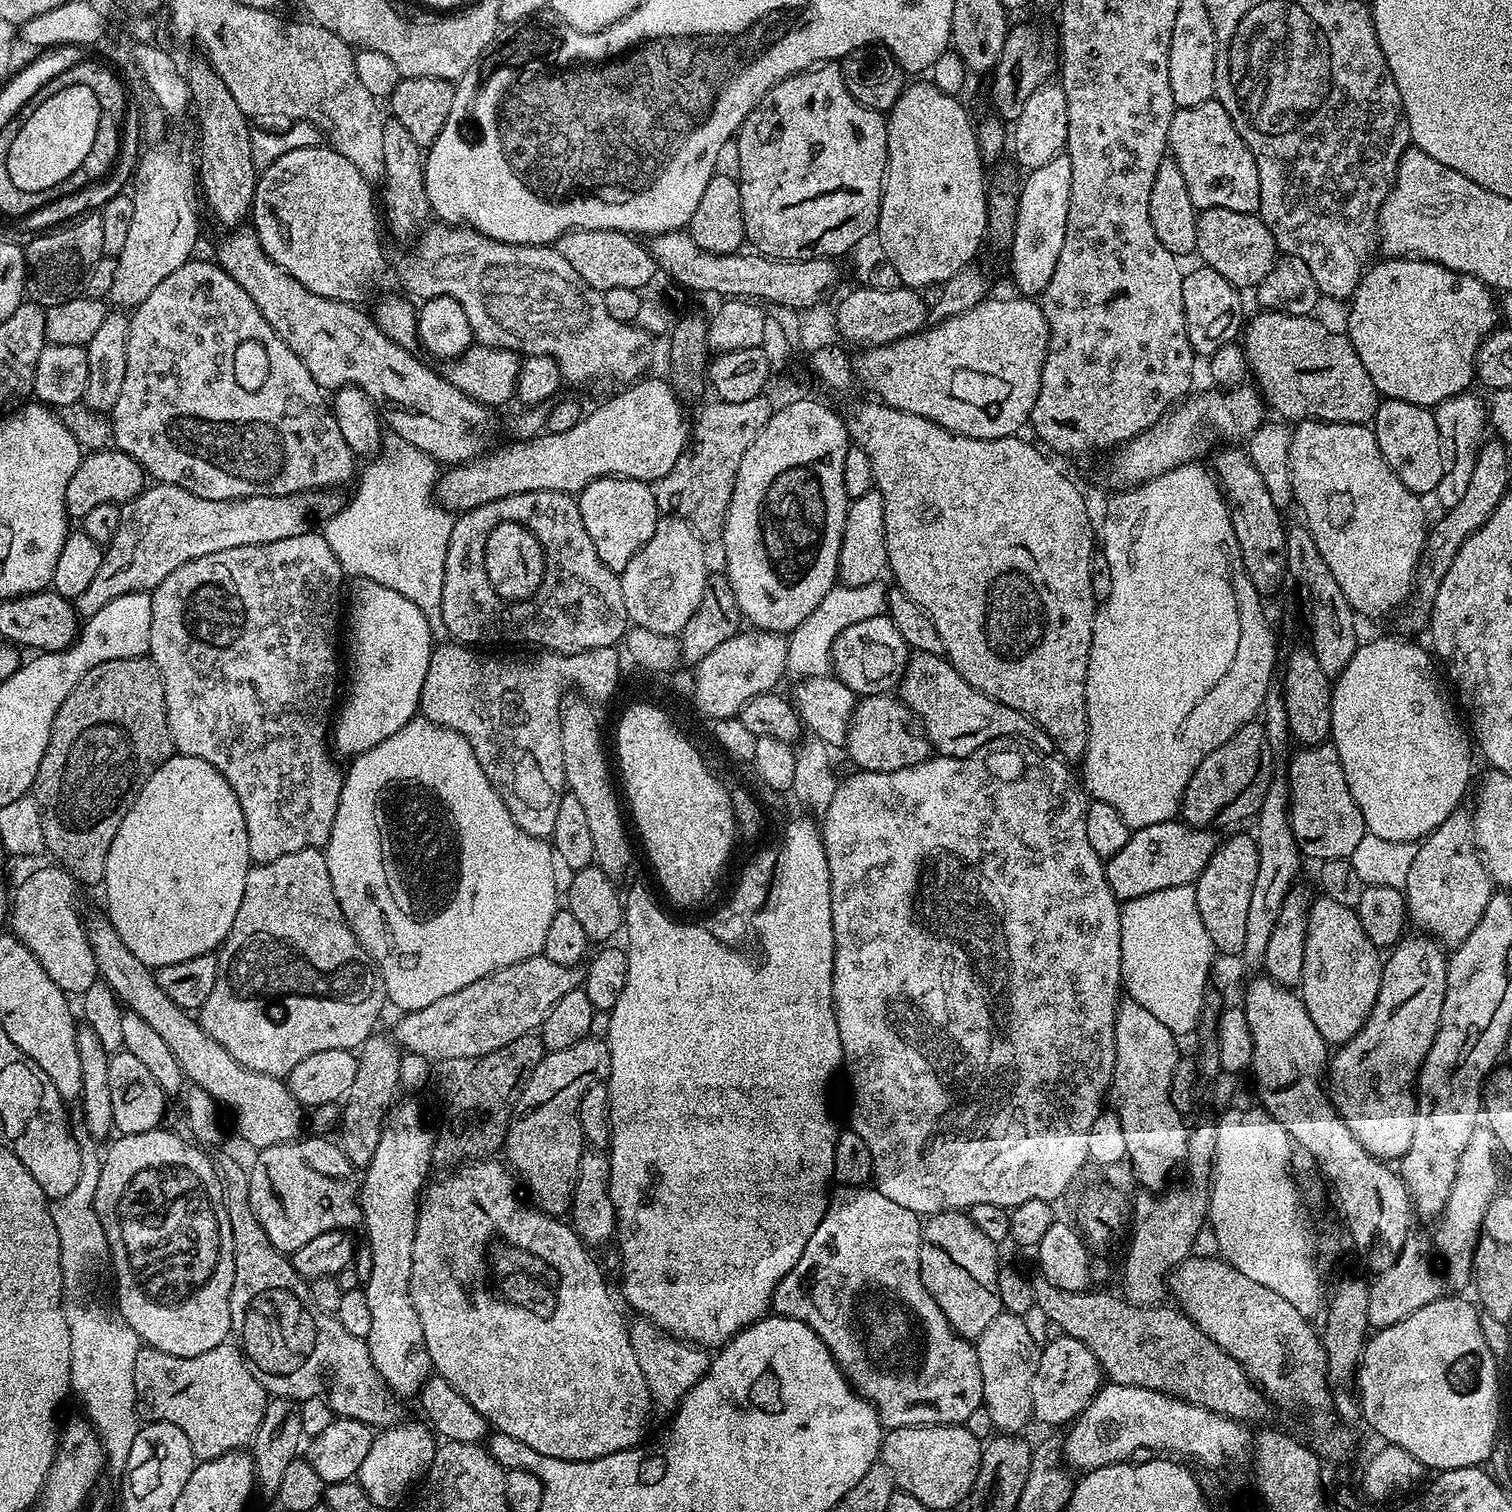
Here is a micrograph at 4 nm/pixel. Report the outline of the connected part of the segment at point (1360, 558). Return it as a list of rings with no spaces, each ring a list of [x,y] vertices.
[[[1302,420],[1291,433],[1294,504],[1304,511],[1303,523],[1312,531],[1322,562],[1330,566],[1330,574],[1342,586],[1342,594],[1346,594],[1346,602],[1353,612],[1361,617],[1395,613],[1413,595],[1420,556],[1428,543],[1430,520],[1424,517],[1424,504],[1420,501],[1423,499],[1402,486],[1402,478],[1390,470],[1386,458],[1382,458],[1382,450],[1378,450],[1375,431],[1368,424]]]

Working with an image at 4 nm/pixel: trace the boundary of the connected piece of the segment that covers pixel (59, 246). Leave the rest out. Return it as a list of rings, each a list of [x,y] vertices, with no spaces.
[[[93,210],[77,224],[68,224],[57,232],[41,231],[34,238],[34,242],[30,242],[23,249],[27,299],[45,310],[62,306],[62,302],[70,302],[75,296],[81,295],[84,280],[104,255],[102,218],[99,211]]]

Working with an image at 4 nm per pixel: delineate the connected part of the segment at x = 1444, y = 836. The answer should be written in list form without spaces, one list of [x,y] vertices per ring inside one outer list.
[[[1467,811],[1450,813],[1446,822],[1439,824],[1429,836],[1424,837],[1418,854],[1414,854],[1414,866],[1410,866],[1410,874],[1406,874],[1402,891],[1408,906],[1408,920],[1416,923],[1421,933],[1435,938],[1444,946],[1455,946],[1470,938],[1470,930],[1478,926],[1478,918],[1482,918],[1482,910],[1486,910],[1486,902],[1490,902],[1494,881],[1477,849],[1476,838],[1472,834],[1472,817]]]

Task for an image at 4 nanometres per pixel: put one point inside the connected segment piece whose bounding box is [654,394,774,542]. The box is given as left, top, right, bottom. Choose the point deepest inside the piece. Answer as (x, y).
(698, 490)

